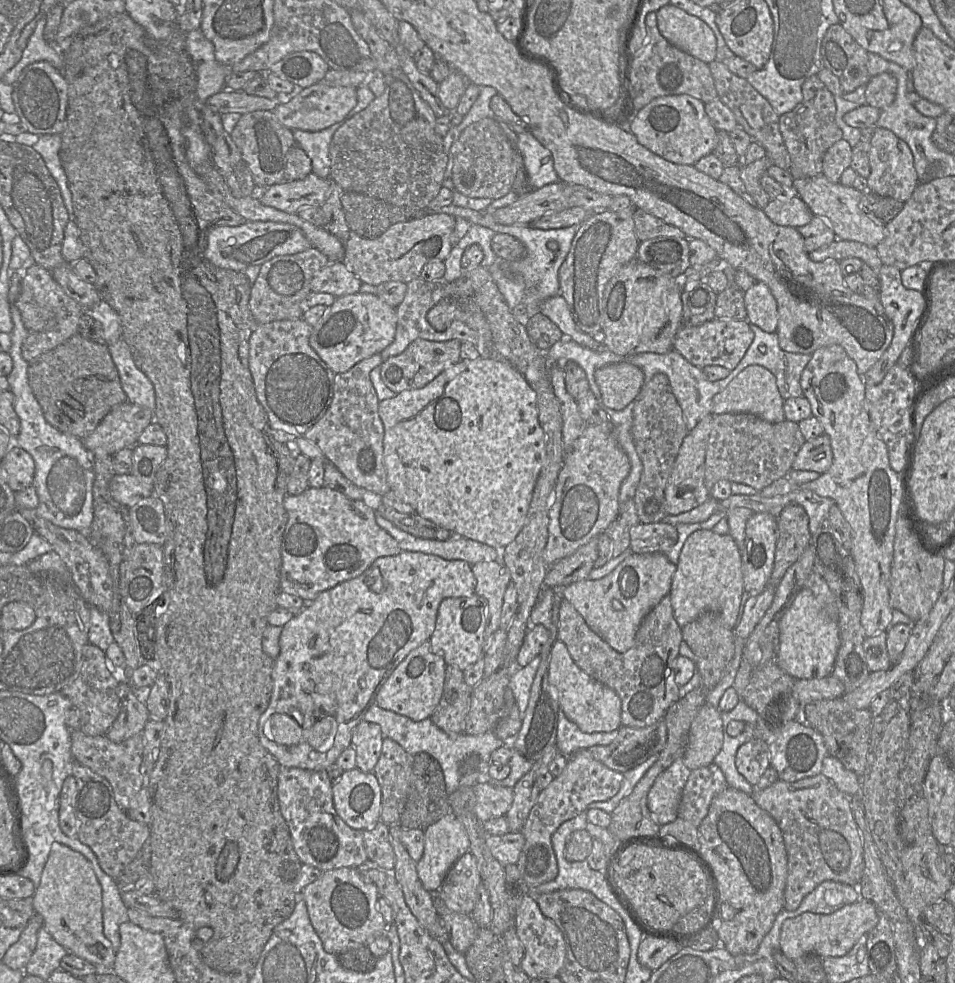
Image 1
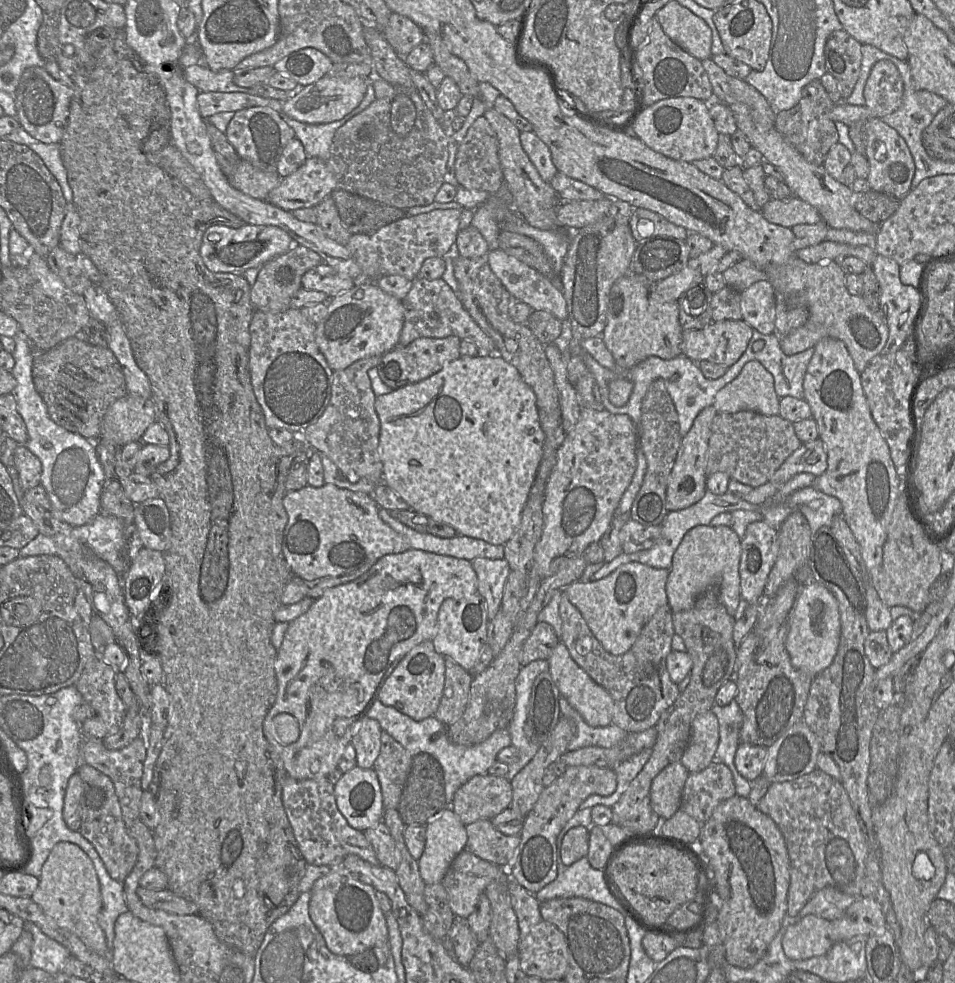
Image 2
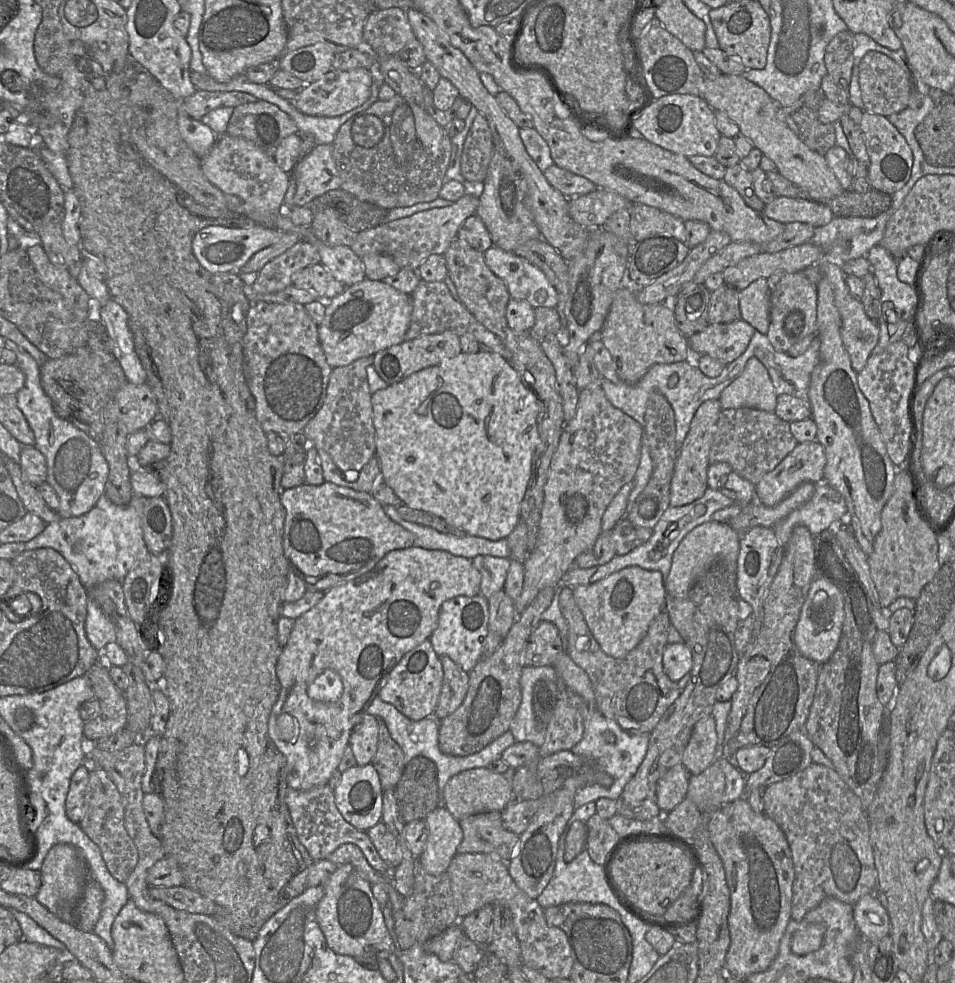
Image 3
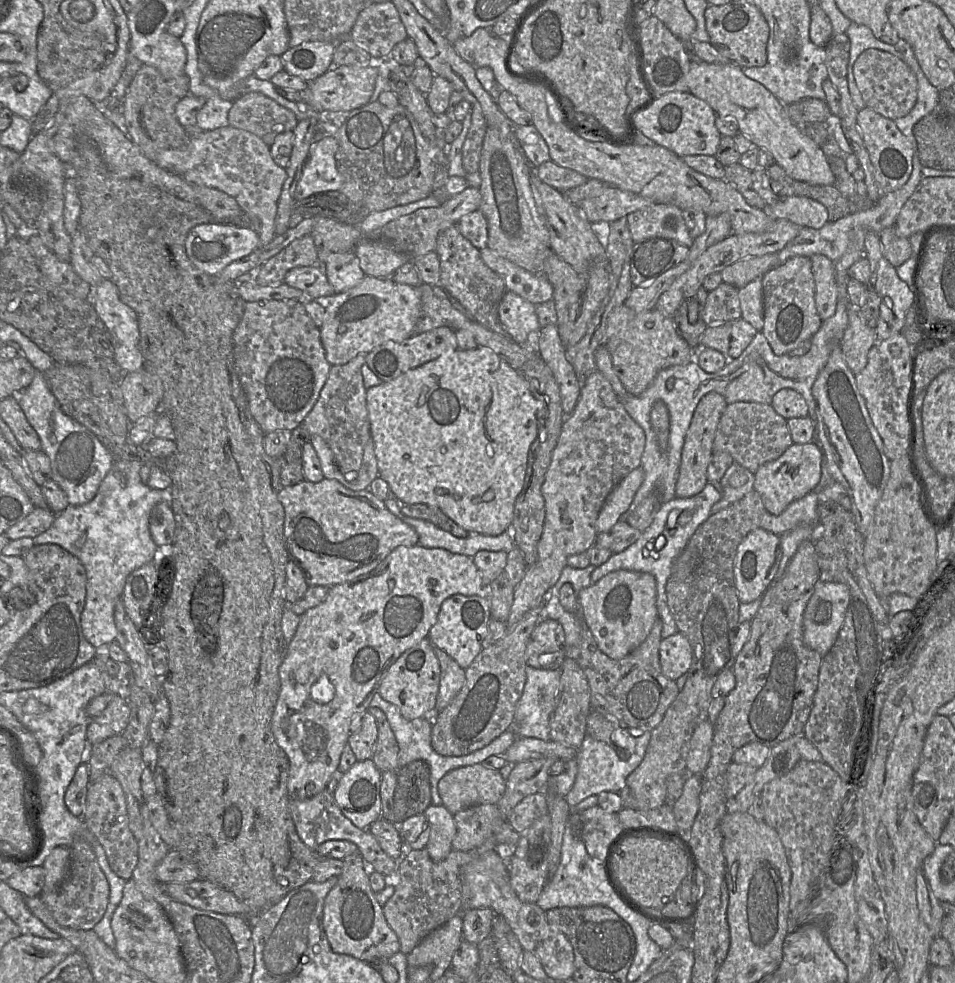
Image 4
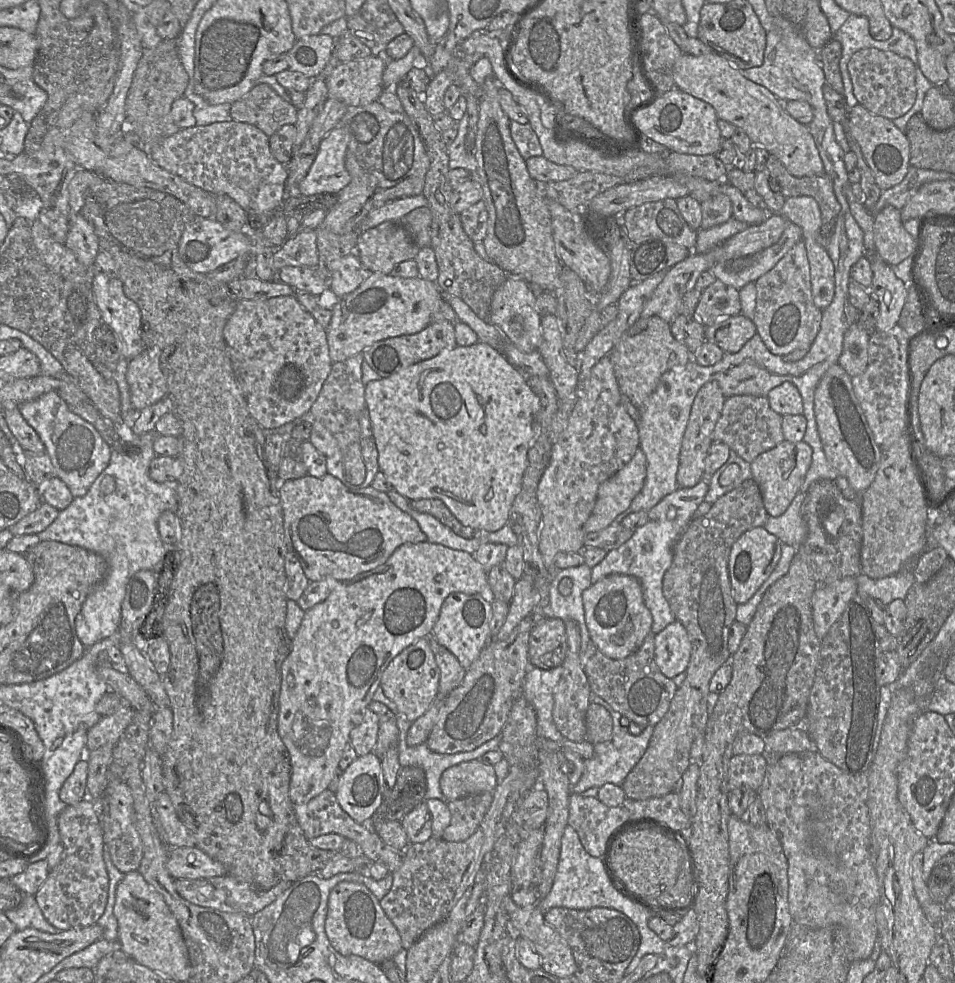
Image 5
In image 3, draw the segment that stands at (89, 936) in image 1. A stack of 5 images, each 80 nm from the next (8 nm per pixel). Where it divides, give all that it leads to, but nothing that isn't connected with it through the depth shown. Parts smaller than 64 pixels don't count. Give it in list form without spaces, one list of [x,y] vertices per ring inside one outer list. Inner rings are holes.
[[[55,844],[44,859],[40,873],[41,886],[36,900],[62,921],[75,925],[75,907],[90,878],[88,865],[80,851],[71,844]]]

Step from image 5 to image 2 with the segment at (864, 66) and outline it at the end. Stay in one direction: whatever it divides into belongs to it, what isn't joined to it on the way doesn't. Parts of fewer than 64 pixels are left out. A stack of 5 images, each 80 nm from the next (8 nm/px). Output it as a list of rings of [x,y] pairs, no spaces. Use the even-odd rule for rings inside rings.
[[[889,60],[874,64],[864,88],[866,106],[875,117],[882,118],[900,108],[904,84],[897,67]]]

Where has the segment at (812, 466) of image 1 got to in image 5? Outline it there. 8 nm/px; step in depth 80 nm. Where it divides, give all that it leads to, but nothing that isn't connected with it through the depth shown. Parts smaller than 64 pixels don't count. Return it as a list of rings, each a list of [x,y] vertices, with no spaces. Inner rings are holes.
[[[783,440],[774,448],[761,453],[751,463],[752,478],[758,484],[763,503],[770,516],[783,514],[800,491],[812,461],[812,448],[805,441]]]

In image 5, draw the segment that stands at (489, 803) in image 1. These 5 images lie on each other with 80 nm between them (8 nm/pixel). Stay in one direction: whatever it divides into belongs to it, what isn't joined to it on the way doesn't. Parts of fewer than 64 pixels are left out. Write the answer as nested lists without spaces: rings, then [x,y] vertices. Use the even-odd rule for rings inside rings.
[[[480,760],[450,767],[440,778],[440,788],[446,801],[483,792],[493,792],[497,785],[494,767]]]

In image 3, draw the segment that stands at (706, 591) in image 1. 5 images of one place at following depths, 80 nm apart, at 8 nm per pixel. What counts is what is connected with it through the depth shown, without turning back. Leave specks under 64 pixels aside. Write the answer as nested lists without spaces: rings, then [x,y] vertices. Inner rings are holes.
[[[706,522],[688,533],[673,554],[672,565],[665,580],[668,596],[685,597],[695,582],[716,565],[723,565],[735,576],[740,550],[741,534],[728,523]]]

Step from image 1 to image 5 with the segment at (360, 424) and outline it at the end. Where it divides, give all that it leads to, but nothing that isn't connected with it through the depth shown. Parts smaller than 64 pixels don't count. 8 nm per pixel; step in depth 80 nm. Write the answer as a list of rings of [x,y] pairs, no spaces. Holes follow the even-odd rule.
[[[362,353],[345,361],[332,364],[317,400],[312,405],[308,417],[321,422],[335,437],[343,455],[345,478],[352,485],[365,480],[366,468],[361,454],[359,417],[366,408],[365,385],[362,382]]]

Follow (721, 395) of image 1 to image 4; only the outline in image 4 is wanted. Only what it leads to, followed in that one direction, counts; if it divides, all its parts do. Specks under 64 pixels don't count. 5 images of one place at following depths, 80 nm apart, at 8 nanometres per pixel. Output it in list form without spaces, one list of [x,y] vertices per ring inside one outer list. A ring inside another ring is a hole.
[[[749,363],[746,370],[729,383],[724,394],[727,404],[742,401],[770,404],[772,396],[764,371],[757,363]]]

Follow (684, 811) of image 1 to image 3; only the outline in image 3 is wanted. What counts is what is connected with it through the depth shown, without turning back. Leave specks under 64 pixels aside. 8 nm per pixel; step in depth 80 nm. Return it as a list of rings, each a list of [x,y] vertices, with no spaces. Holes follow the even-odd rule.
[[[717,757],[702,773],[691,775],[686,797],[692,800],[703,815],[709,815],[721,806],[746,795],[746,775],[727,758]]]

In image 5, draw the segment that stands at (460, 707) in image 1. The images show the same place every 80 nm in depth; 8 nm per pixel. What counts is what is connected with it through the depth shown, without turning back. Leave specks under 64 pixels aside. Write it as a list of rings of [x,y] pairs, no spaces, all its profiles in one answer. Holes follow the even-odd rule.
[[[428,638],[430,648],[440,670],[439,697],[446,697],[462,682],[466,670],[460,665],[457,658],[440,645],[436,639]]]

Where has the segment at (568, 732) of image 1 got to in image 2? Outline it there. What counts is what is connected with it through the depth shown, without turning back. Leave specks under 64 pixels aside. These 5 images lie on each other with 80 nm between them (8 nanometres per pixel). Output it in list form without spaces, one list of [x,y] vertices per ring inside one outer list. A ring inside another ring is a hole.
[[[560,695],[560,712],[562,717],[572,719],[576,724],[575,736],[567,746],[567,751],[570,752],[590,746],[610,748],[628,734],[614,724],[606,727],[589,726],[562,695]]]

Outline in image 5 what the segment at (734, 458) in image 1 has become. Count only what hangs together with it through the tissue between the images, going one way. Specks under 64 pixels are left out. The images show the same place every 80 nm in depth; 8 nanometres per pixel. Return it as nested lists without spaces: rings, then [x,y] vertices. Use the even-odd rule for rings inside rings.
[[[733,395],[726,398],[713,432],[713,441],[727,444],[751,464],[758,455],[774,448],[783,440],[782,415],[770,407],[766,396]]]

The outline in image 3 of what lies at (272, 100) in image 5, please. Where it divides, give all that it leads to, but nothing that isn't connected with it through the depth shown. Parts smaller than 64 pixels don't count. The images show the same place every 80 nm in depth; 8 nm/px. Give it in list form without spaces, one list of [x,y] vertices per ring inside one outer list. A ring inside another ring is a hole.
[[[260,99],[235,107],[227,128],[227,134],[251,141],[271,157],[284,138],[298,132],[287,113]]]

